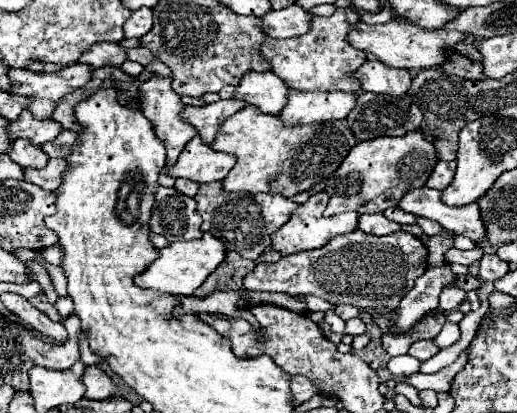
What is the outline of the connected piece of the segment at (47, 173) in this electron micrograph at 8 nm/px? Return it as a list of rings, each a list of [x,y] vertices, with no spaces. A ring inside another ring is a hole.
[[[64,158],[58,160],[50,160],[50,164],[42,170],[34,170],[34,168],[24,168],[24,180],[38,184],[46,190],[58,190],[62,184],[62,176],[66,172],[68,164]]]

